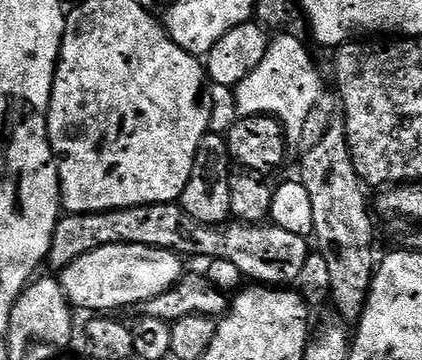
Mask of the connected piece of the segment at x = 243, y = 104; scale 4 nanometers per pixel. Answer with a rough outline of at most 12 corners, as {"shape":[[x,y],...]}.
{"shape":[[297,36],[270,39],[235,89],[238,117],[273,116],[290,141],[325,88]]}

